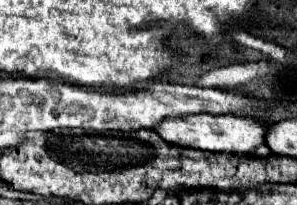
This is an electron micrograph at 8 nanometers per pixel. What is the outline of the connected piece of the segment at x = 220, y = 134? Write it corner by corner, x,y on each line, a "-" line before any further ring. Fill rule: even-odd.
200,113
200,115
186,115
186,117
166,117
162,123
154,125
154,131
170,145
182,145
182,147
214,151
214,153
246,155
256,151
260,145
264,145
264,133
268,131
268,127
236,115
216,117
216,115

